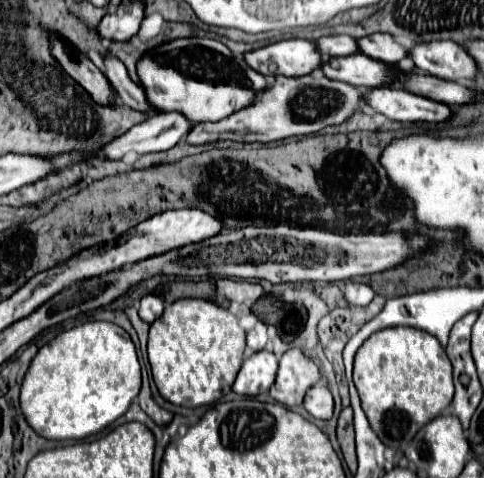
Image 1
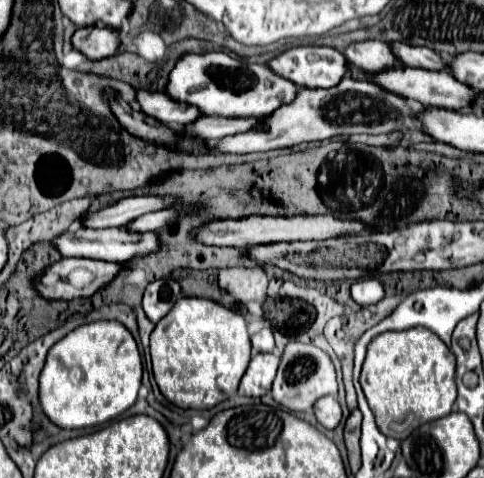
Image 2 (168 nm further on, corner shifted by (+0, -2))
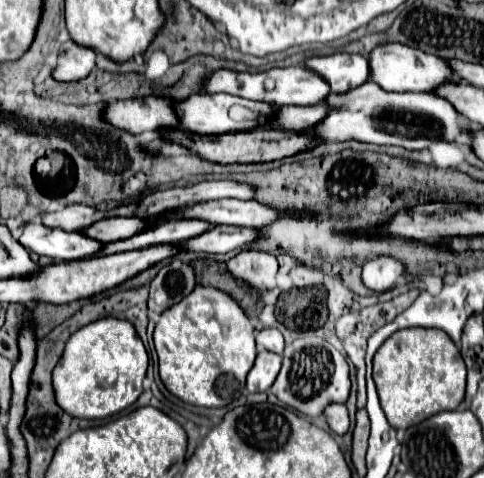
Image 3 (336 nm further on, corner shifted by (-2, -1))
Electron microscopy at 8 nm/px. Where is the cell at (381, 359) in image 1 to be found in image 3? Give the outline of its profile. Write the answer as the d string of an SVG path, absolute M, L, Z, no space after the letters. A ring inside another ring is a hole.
M405 328L401 332L395 332L389 340L385 340L385 344L377 350L373 358L373 380L377 384L383 412L393 428L405 430L437 412L455 410L465 398L465 378L467 368L459 348L443 330L437 328Z

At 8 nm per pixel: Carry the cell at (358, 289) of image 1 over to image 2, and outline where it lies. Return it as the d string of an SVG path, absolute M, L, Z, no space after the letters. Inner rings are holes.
M361 279L351 285L351 297L359 305L371 305L377 303L383 297L383 287L377 279Z

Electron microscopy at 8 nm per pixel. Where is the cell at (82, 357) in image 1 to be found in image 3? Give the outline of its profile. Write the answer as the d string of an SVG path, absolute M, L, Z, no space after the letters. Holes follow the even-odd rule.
M99 318L69 338L61 362L53 370L57 404L75 418L107 418L131 406L143 392L149 358L135 326L121 318Z

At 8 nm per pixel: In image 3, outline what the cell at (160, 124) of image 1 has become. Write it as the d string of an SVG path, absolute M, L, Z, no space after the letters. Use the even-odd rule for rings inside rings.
M315 104L315 106L285 106L277 118L269 126L281 128L287 132L303 132L309 126L317 126L321 118L329 114L329 106L325 104Z

